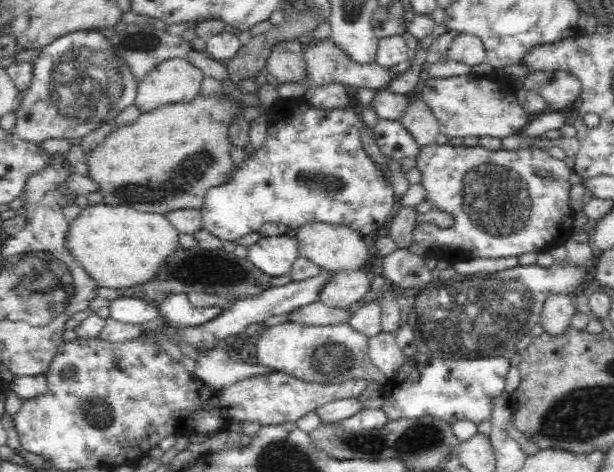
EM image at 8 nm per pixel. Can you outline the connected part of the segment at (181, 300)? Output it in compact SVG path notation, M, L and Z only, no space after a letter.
M170 294L158 309L160 321L170 326L198 326L216 318L224 310L223 305L228 302L221 302L217 306L198 308L190 304L186 294Z

